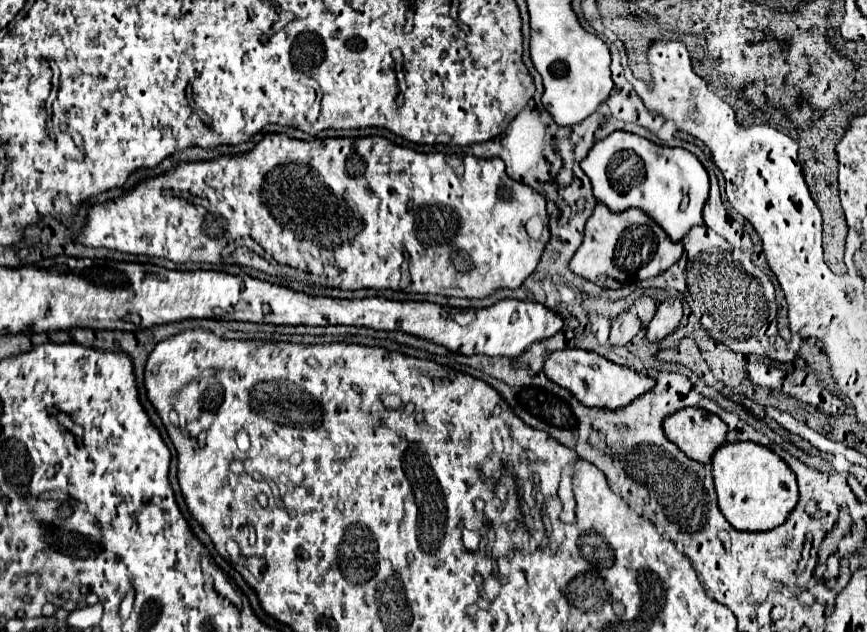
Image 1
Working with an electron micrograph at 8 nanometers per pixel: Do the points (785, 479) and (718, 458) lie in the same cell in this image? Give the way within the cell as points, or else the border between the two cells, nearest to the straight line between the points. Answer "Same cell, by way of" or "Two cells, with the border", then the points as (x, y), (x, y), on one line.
Same cell, by way of (773, 461), (739, 463)

